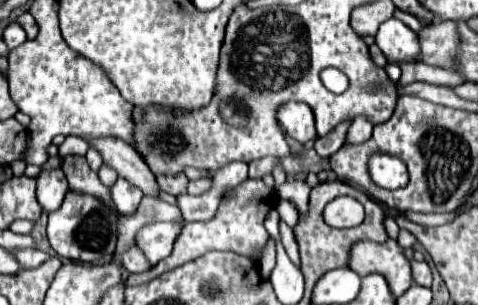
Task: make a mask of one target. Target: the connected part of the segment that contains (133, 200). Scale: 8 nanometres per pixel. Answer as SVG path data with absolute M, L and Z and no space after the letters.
M122 177L116 179L116 183L110 187L110 193L112 193L112 201L114 201L116 209L124 215L130 215L142 199L142 191Z

